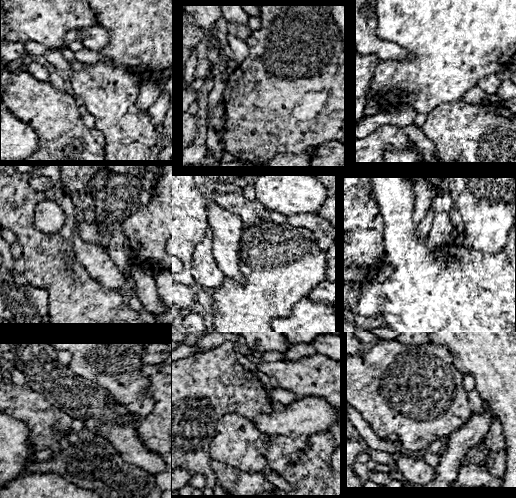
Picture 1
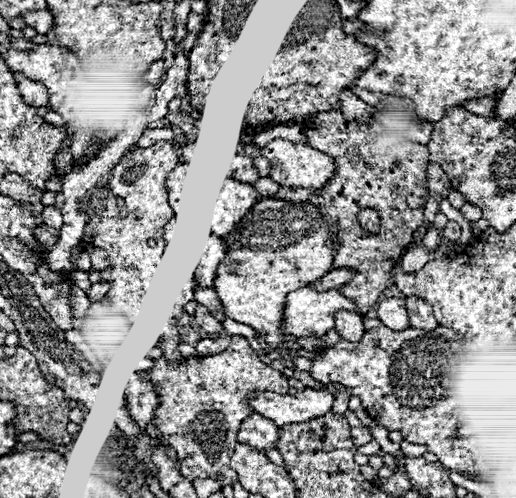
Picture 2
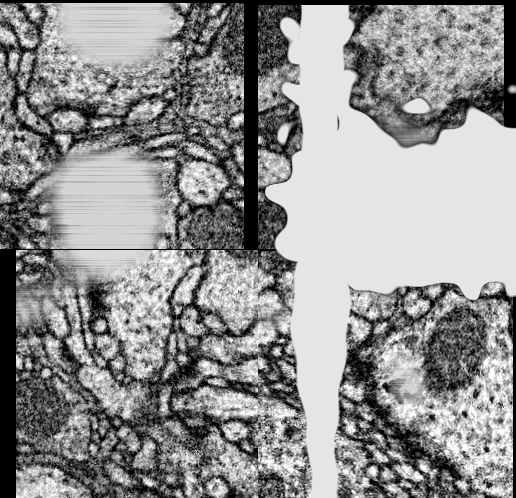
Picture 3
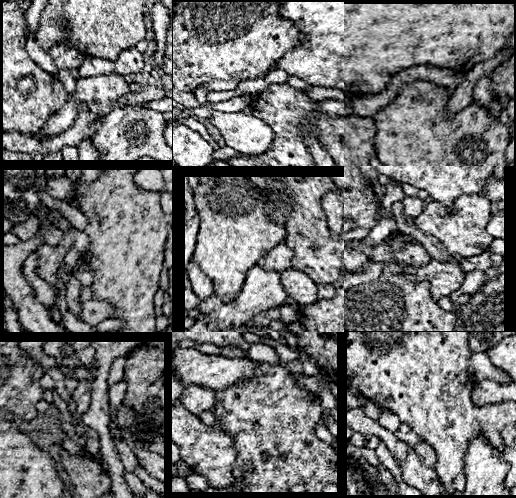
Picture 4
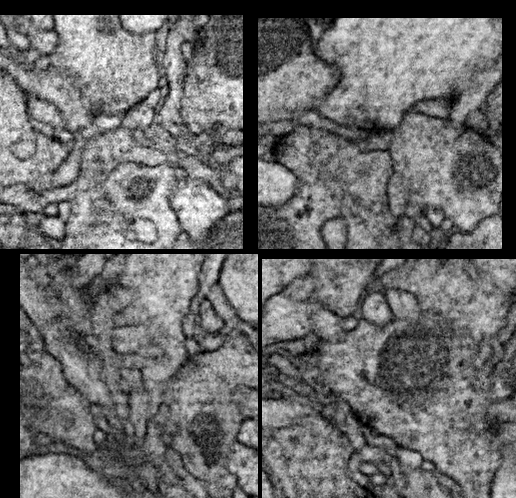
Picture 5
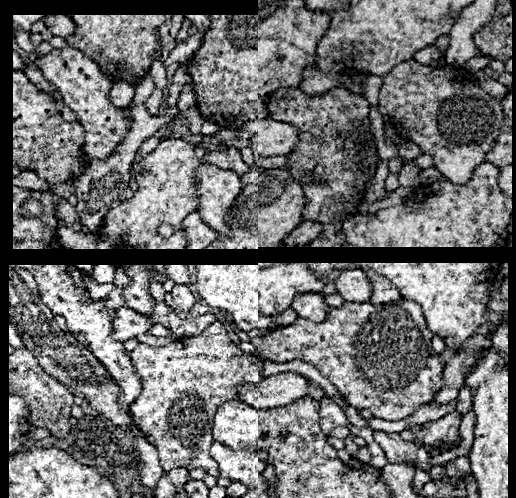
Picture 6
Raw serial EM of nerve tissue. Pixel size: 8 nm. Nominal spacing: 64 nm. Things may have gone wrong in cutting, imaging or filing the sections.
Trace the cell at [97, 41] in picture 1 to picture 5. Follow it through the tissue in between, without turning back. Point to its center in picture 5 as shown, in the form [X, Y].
[47, 41]

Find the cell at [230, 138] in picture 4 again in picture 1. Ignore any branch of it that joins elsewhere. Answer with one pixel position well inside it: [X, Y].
[289, 194]

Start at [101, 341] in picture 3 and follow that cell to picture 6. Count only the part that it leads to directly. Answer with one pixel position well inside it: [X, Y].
[128, 324]

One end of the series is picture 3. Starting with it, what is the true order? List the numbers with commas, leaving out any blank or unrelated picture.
3, 4, 5, 2, 6, 1

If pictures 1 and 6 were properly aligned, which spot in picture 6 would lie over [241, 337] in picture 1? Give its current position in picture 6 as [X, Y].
[231, 315]

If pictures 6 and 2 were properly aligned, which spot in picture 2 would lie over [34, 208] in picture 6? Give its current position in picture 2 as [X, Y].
[22, 216]

